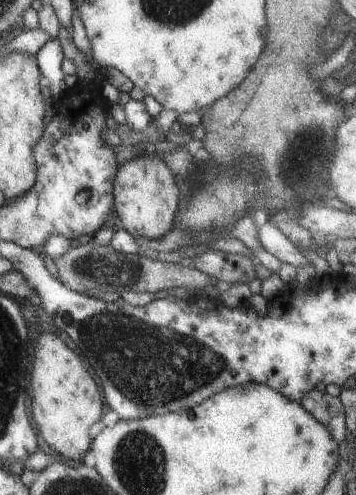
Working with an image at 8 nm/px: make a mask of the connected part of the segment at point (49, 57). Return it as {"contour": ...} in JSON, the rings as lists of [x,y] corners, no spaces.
{"contour":[[[49,38],[35,53],[38,70],[44,75],[45,85],[49,87],[54,98],[65,94],[68,87],[63,82],[63,74],[59,68],[63,61],[63,52],[57,38]]]}

